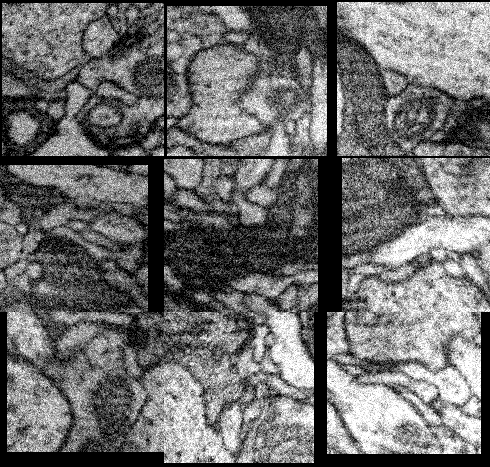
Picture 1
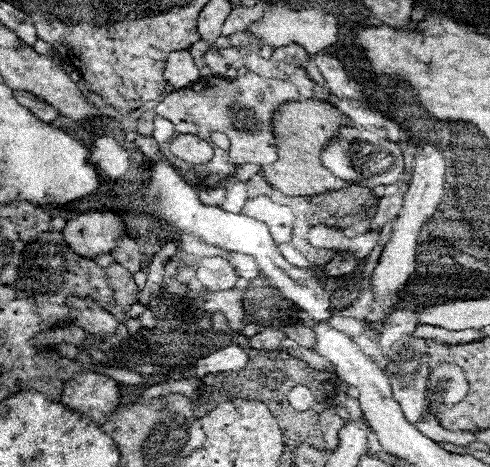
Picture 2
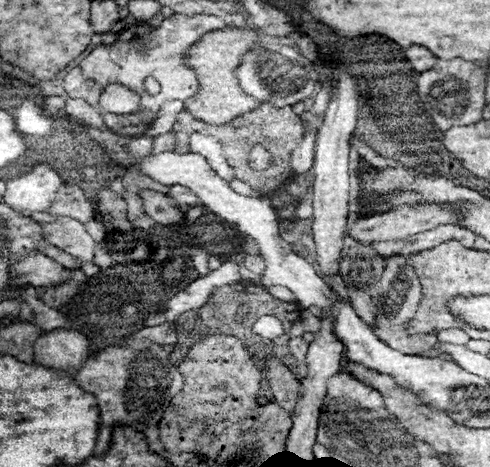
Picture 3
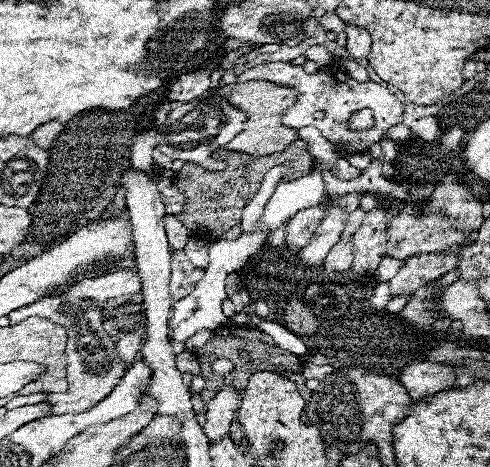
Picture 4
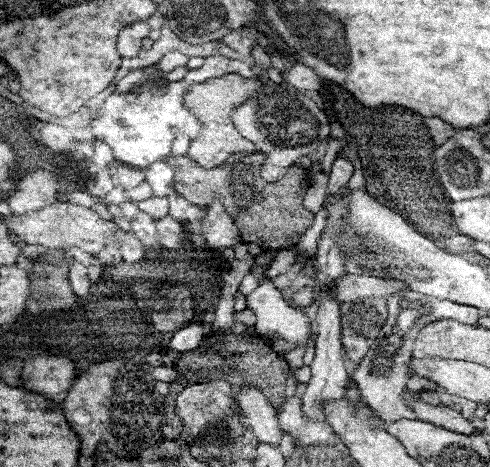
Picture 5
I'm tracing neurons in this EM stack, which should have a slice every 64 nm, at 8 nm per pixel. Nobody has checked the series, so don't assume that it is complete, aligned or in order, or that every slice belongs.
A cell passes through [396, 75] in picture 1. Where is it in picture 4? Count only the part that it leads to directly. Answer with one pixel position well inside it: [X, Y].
[44, 135]

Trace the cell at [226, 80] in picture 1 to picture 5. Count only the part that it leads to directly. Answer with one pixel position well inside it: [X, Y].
[211, 102]

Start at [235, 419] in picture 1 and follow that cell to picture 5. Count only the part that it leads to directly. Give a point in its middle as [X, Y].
[263, 419]

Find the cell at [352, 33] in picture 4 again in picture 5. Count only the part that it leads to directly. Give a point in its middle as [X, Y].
[130, 39]

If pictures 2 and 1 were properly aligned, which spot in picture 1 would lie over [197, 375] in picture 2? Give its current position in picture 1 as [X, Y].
[127, 315]

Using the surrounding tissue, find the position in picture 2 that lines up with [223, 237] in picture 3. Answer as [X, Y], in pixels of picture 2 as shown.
[267, 307]

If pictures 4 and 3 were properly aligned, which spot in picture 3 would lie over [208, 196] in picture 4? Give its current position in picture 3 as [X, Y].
[269, 153]

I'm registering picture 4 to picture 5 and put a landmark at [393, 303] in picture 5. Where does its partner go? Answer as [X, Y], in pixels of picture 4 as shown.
[94, 302]

